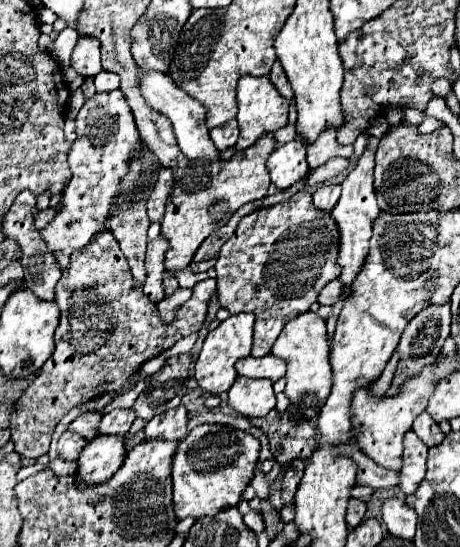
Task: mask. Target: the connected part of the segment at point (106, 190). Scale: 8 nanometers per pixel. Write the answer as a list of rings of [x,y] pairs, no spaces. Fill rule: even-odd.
[[[119,89],[95,93],[85,101],[77,113],[77,139],[69,151],[69,169],[73,173],[71,181],[61,195],[55,219],[41,229],[41,239],[47,243],[51,253],[71,255],[73,251],[83,249],[95,233],[107,229],[107,223],[113,217],[111,211],[117,205],[121,181],[141,147],[133,113]]]

